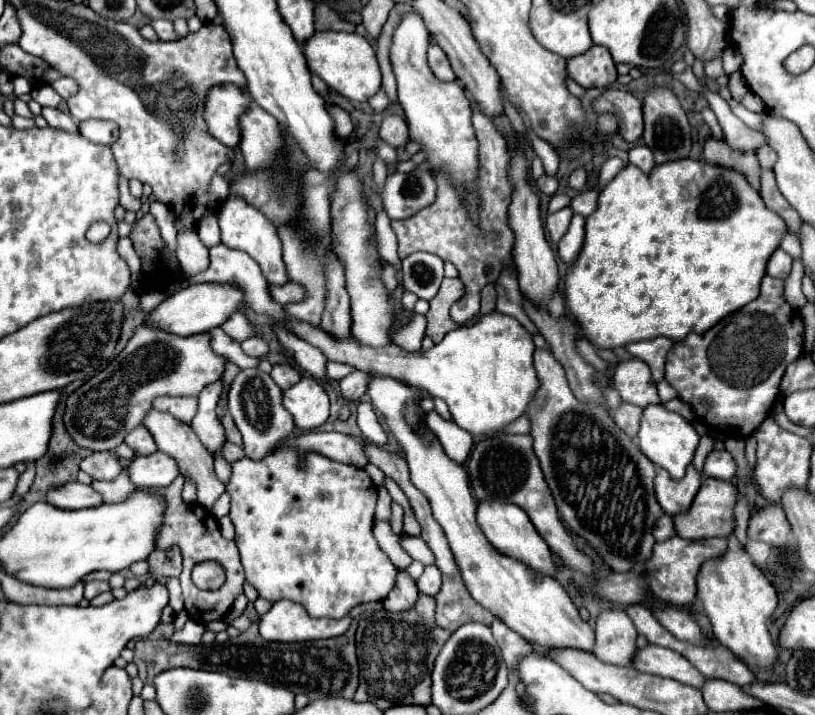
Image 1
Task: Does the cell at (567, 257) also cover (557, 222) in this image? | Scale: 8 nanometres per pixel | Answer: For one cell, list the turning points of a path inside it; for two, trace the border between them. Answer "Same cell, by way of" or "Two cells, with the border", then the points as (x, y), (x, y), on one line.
Two cells, with the border (555, 246), (562, 240), (562, 237), (564, 237), (566, 231), (569, 229), (569, 224), (571, 223), (574, 214)

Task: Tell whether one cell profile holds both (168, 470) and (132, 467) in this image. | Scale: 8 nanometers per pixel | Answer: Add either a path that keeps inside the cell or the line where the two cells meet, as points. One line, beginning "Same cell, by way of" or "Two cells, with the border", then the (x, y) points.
Same cell, by way of (151, 477)

